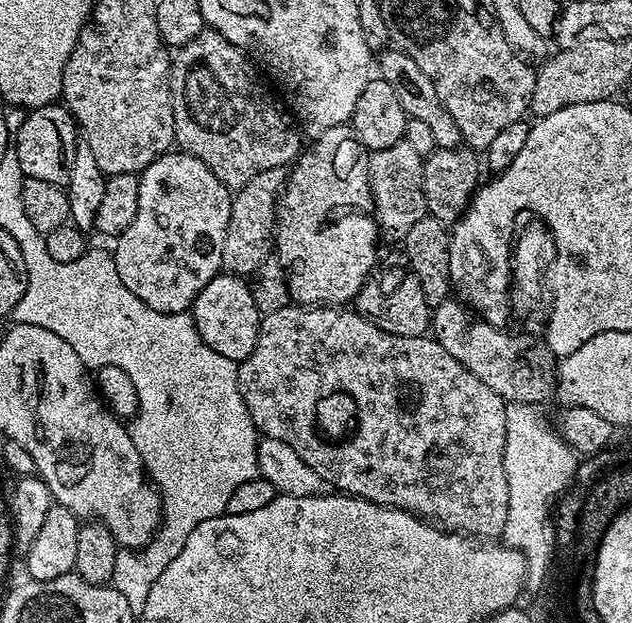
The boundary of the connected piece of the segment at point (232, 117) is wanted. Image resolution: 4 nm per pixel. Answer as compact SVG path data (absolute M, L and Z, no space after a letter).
M211 29L200 31L198 37L179 48L170 63L168 84L174 105L175 146L201 159L212 170L214 177L218 177L218 181L229 189L246 185L250 177L266 169L287 168L302 151L301 132L286 114L285 108L279 102L276 104L268 99L268 91L259 74L257 64L249 58L245 48L235 47L222 37L222 33Z

